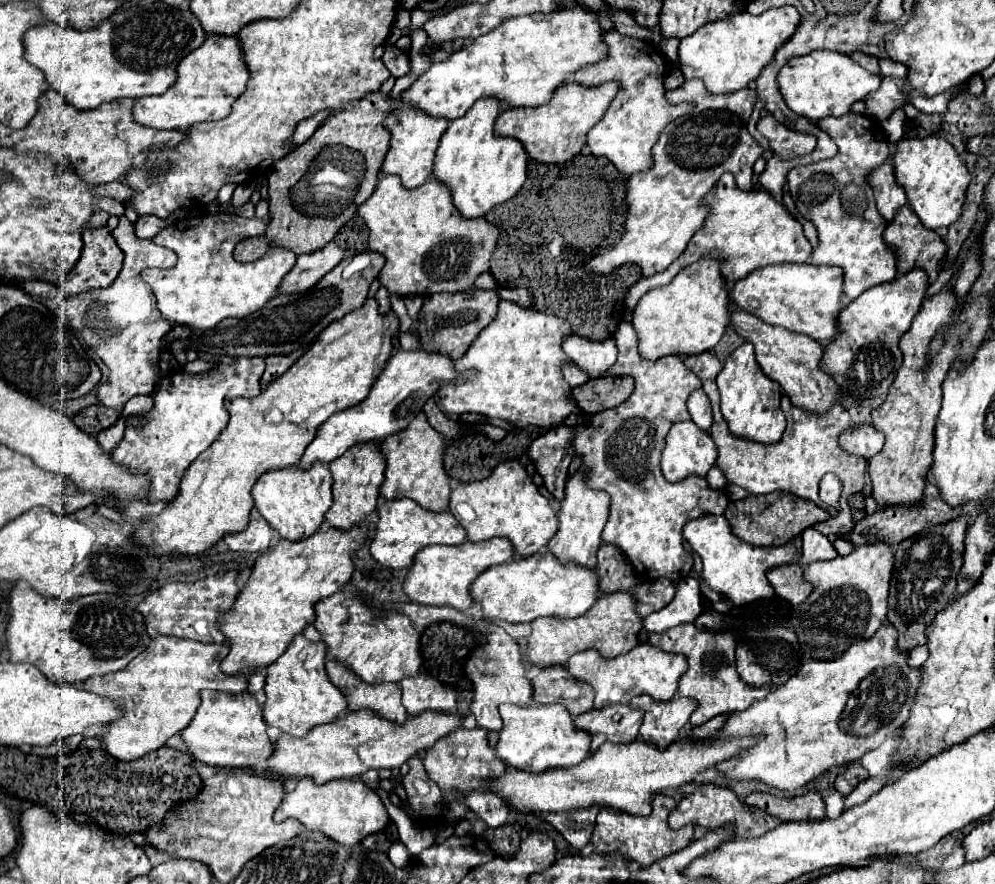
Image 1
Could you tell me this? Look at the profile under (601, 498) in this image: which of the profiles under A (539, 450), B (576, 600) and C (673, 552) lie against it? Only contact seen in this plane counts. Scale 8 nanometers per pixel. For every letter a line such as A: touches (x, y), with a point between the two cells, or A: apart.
A: touches (564, 492)
B: touches (568, 563)
C: touches (609, 501)

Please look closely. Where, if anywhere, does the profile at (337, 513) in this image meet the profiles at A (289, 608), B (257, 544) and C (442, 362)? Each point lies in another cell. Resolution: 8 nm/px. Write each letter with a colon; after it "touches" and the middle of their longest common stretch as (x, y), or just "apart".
A: touches (340, 528)
B: apart
C: touches (352, 447)

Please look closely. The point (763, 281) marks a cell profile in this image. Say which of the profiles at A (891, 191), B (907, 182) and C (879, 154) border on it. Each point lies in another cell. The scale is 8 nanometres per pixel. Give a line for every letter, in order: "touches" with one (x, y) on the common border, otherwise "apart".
A: apart
B: apart
C: touches (835, 266)

